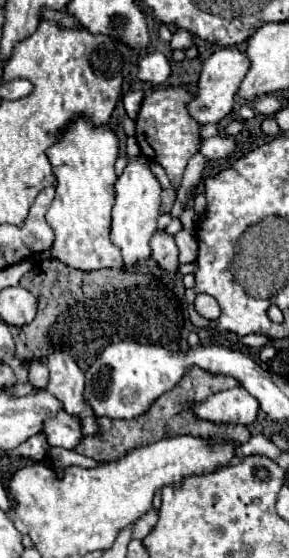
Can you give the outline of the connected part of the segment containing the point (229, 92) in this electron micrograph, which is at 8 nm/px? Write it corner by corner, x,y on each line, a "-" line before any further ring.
221,47
213,51
207,61
203,63
203,71
199,77
199,89
197,89
197,99
189,103
189,113
195,121
199,123
219,123
223,117
227,117
233,109
233,99
235,93
243,81
243,77
249,71
249,57
239,51
237,47

